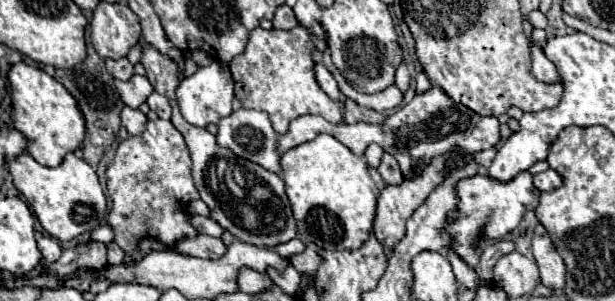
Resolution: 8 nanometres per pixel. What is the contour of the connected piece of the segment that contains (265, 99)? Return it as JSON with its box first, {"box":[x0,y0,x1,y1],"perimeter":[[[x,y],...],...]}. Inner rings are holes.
{"box":[230,25,342,135],"perimeter":[[[300,25],[290,31],[260,29],[250,33],[246,49],[230,61],[230,71],[236,83],[236,97],[246,109],[260,109],[270,115],[272,127],[278,135],[288,133],[290,121],[300,115],[322,115],[330,123],[342,121],[342,111],[326,93],[322,93],[314,75],[314,41]]]}

